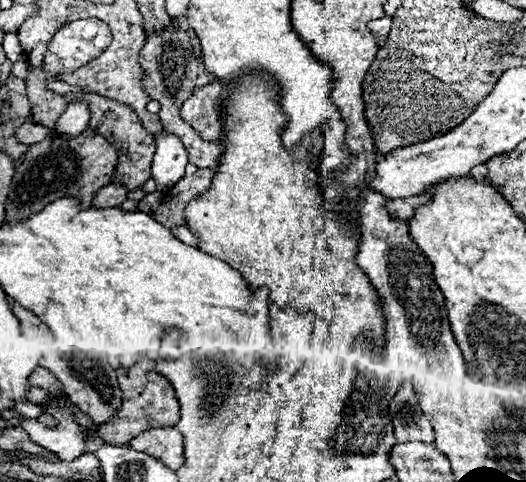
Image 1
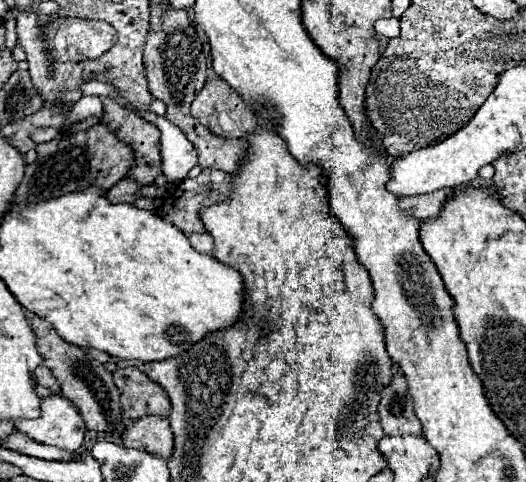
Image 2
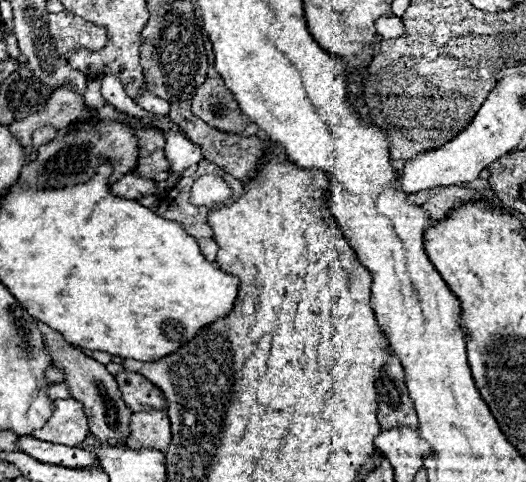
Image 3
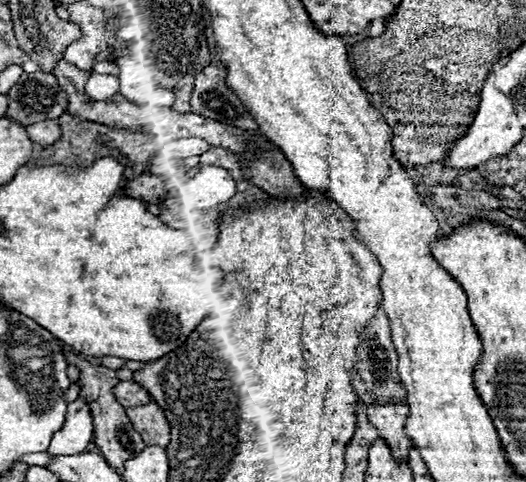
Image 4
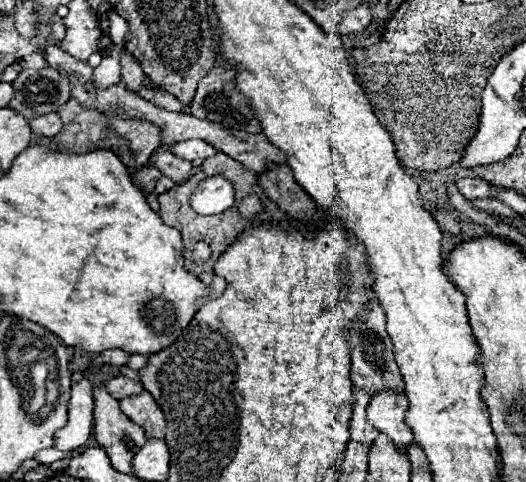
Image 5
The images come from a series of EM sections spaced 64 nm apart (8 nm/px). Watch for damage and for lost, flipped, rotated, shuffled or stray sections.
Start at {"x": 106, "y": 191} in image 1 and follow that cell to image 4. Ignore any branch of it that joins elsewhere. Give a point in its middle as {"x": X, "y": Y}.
{"x": 147, "y": 188}

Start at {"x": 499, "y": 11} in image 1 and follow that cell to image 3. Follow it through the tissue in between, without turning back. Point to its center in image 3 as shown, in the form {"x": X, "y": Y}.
{"x": 495, "y": 2}

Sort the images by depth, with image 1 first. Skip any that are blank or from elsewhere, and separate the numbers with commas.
1, 2, 3, 4, 5

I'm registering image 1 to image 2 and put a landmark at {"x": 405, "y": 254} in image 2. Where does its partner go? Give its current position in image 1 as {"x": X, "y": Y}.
{"x": 398, "y": 253}

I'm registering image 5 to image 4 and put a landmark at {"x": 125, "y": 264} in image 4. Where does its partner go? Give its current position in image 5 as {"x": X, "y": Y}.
{"x": 123, "y": 259}

